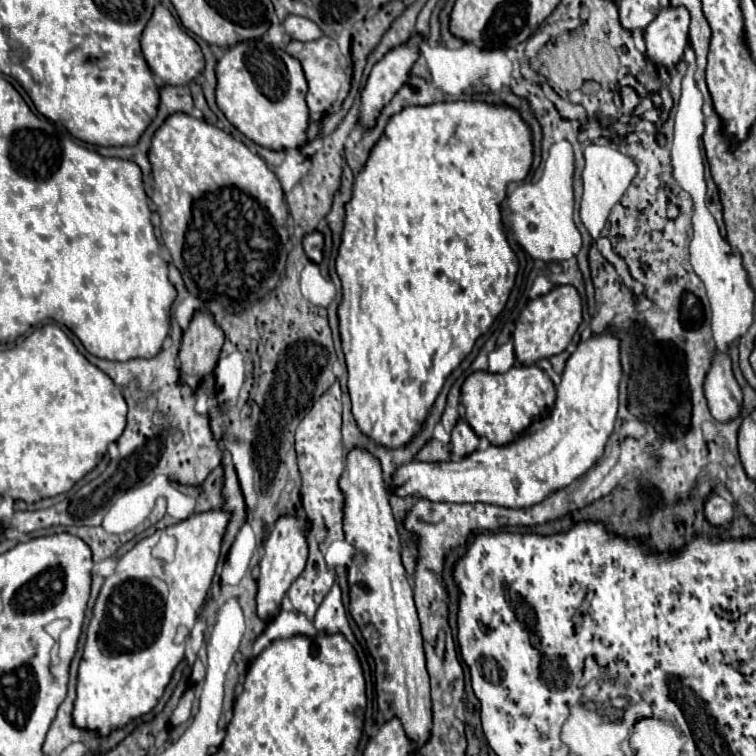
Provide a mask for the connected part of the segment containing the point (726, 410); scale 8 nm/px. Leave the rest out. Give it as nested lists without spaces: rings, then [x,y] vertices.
[[[718,353],[704,383],[710,413],[716,421],[728,423],[742,415],[742,389],[736,383],[728,355]]]

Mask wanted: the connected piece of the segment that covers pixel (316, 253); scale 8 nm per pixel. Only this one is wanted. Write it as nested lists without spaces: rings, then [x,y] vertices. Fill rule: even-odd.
[[[318,231],[306,235],[304,237],[304,251],[314,263],[320,263],[322,261],[322,253],[324,253],[324,235],[318,233]]]

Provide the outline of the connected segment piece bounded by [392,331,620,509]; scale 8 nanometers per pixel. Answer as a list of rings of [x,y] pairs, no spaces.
[[[612,331],[604,335],[594,335],[588,341],[580,343],[576,351],[566,361],[566,369],[562,373],[562,383],[558,385],[558,397],[554,407],[534,423],[520,439],[506,447],[490,445],[486,449],[478,449],[472,455],[462,459],[454,459],[448,463],[406,463],[398,467],[392,477],[392,487],[396,495],[418,495],[430,501],[450,501],[450,503],[488,503],[508,509],[526,509],[532,507],[552,493],[566,489],[572,481],[584,477],[602,457],[606,441],[614,431],[616,411],[618,411],[618,381],[620,381],[620,343]]]

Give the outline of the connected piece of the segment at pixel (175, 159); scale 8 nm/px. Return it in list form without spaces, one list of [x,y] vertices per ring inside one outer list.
[[[176,113],[176,115],[168,117],[168,121],[154,133],[152,147],[150,147],[150,163],[152,163],[152,175],[154,175],[154,197],[152,197],[152,201],[156,203],[156,209],[160,215],[162,239],[164,239],[164,245],[168,247],[168,251],[172,255],[174,265],[178,267],[178,271],[184,277],[184,283],[188,283],[190,287],[198,287],[198,295],[206,303],[220,305],[228,313],[242,313],[242,311],[250,309],[254,303],[266,301],[268,293],[272,293],[276,289],[276,285],[284,279],[284,265],[286,265],[288,243],[290,243],[290,239],[288,239],[288,207],[284,201],[284,193],[282,193],[278,179],[268,169],[266,161],[262,161],[256,153],[252,153],[242,141],[236,141],[230,133],[224,133],[222,129],[218,129],[218,127],[214,127],[202,119],[194,119],[190,115]]]

